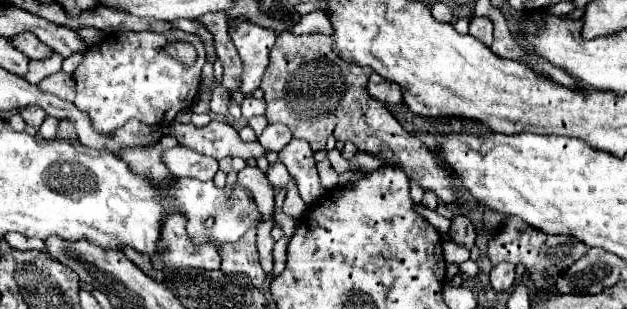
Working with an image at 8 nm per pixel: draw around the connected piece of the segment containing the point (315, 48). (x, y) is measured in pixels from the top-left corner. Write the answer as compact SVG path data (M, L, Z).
M284 32L284 34L280 34L276 38L276 44L274 44L274 48L270 52L268 68L266 68L266 72L262 76L262 82L260 82L260 88L264 90L264 100L268 104L268 110L266 110L268 122L282 122L282 124L286 124L290 128L292 136L308 140L308 144L312 146L314 152L324 150L328 136L334 136L338 142L350 140L350 142L356 144L358 150L364 150L364 152L374 154L374 156L380 156L384 160L390 160L396 166L400 166L426 192L434 192L440 202L456 204L460 200L460 188L456 186L456 182L450 176L448 168L432 156L430 148L422 140L418 140L416 136L412 136L410 132L406 132L400 126L400 122L388 112L386 104L382 104L382 102L378 102L378 100L368 96L366 82L368 82L368 78L372 74L370 68L362 68L362 66L344 62L334 52L332 46L334 46L334 40L324 36L324 34L302 34L302 36L296 36L296 34Z

